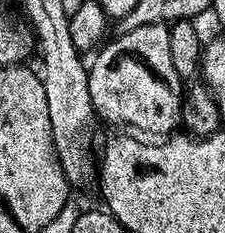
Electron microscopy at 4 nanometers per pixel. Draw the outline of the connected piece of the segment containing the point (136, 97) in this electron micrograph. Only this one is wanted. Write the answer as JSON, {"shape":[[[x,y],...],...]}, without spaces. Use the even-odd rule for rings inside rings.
{"shape":[[[166,24],[146,25],[137,27],[137,31],[115,35],[115,38],[96,55],[95,62],[90,62],[87,78],[91,102],[102,120],[104,117],[115,125],[128,125],[131,128],[128,130],[151,139],[166,139],[180,128],[180,105],[184,101],[185,85],[173,67],[170,28]]]}

